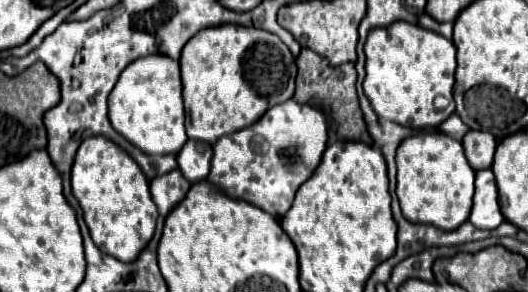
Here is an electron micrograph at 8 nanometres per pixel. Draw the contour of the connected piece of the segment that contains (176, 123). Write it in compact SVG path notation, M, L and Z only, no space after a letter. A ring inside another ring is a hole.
M145 55L127 65L109 95L109 119L113 129L141 151L175 155L187 141L179 61L167 55Z

